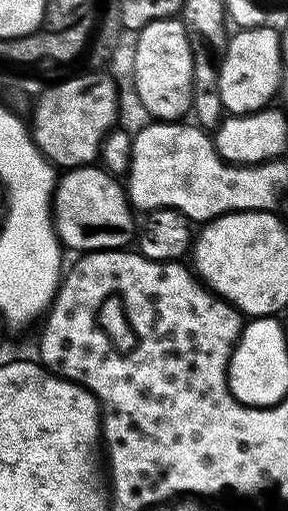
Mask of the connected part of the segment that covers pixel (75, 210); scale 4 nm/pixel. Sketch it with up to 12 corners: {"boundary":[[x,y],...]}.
{"boundary":[[101,165],[57,180],[63,248],[126,249],[136,239],[127,188]]}

